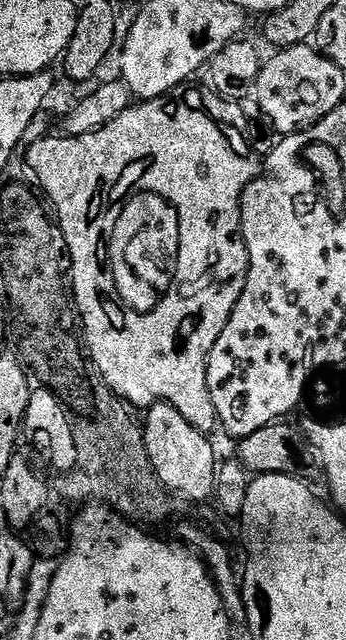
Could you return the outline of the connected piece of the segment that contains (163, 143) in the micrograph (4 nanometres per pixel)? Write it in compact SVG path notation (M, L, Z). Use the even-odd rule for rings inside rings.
M186 83L184 85L177 85L171 92L163 94L161 97L150 97L142 100L140 103L130 104L129 108L124 109L124 111L115 119L111 119L106 125L99 127L95 131L91 131L87 135L79 135L78 137L66 137L64 135L58 135L58 137L45 137L42 141L35 142L34 145L26 151L25 165L29 168L30 175L37 180L38 186L36 185L36 188L40 190L42 194L45 192L46 195L49 196L50 202L48 201L48 204L55 211L60 212L61 221L64 222L65 226L65 233L68 234L69 245L72 245L73 261L76 261L77 297L80 298L81 309L84 310L85 314L85 323L88 325L89 345L92 345L92 355L93 358L95 358L92 368L95 370L95 373L97 371L98 375L105 380L106 387L109 388L115 396L122 397L123 400L130 401L133 405L138 405L138 407L141 408L141 411L148 410L150 406L157 402L165 402L173 407L175 411L179 411L179 413L183 415L183 418L189 421L194 428L202 431L209 431L209 428L211 428L212 425L216 426L218 424L218 419L217 412L213 409L213 404L209 398L209 388L207 387L205 372L207 371L209 356L211 355L211 347L215 347L219 335L223 335L223 327L227 327L227 323L235 311L235 303L239 303L239 295L243 291L245 280L247 279L247 271L249 270L249 253L246 252L245 240L241 237L241 196L245 194L246 187L262 172L263 165L258 159L258 156L255 155L251 149L248 150L245 148L246 141L242 141L241 136L238 134L237 127L231 124L238 124L245 119L245 113L243 113L241 109L243 107L237 103L228 105L227 101L218 97L216 93L210 91L208 88L205 88L206 90L200 89L199 86L193 84L194 83ZM101 245L147 245L147 261L157 261L157 263L161 263L161 267L159 267L159 269L155 267L155 269L153 269L153 275L151 275L153 281L157 281L157 285L161 285L161 287L159 287L159 297L153 297L153 299L159 299L159 305L161 305L161 307L159 307L153 315L149 315L147 319L145 319L145 317L131 317L131 321L125 321L125 325L119 329L119 313L117 313L117 309L115 309L113 305L107 305L107 303L105 303L105 293L103 293L103 287L99 285L99 283L105 283L105 281L101 281L103 277L101 277L101 271L97 269L97 267L99 267L99 259L101 259L101 255L103 255L103 253L101 253Z

